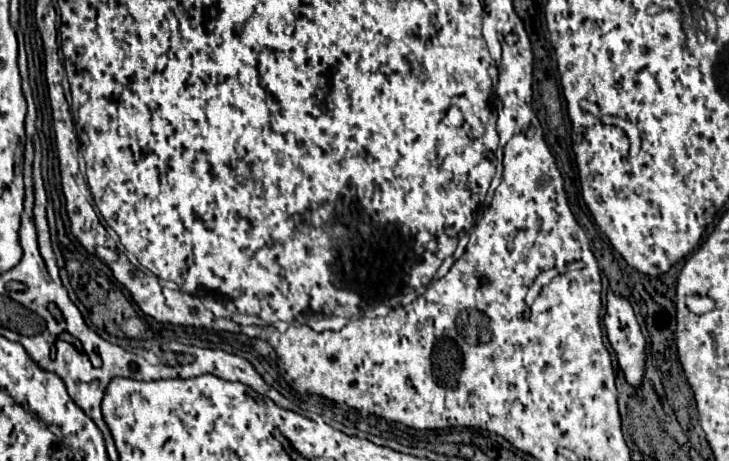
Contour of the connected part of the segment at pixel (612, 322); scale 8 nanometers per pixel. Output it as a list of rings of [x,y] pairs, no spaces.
[[[608,291],[604,327],[626,381],[638,389],[642,385],[646,365],[646,339],[640,331],[632,305],[626,297],[616,295],[614,291]]]

